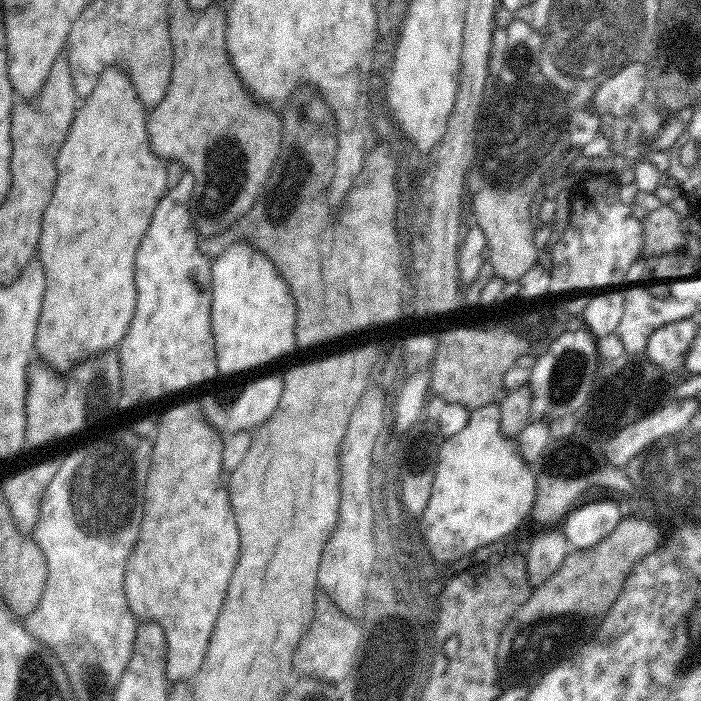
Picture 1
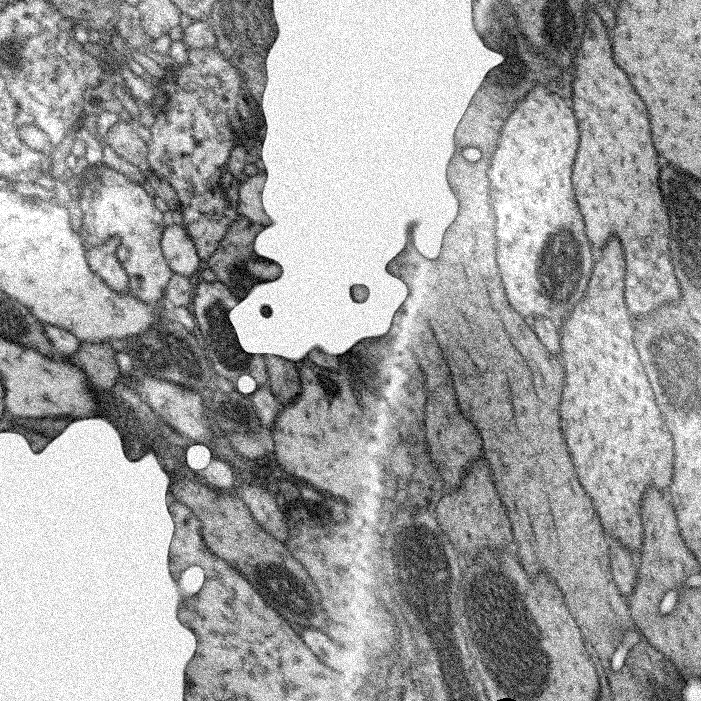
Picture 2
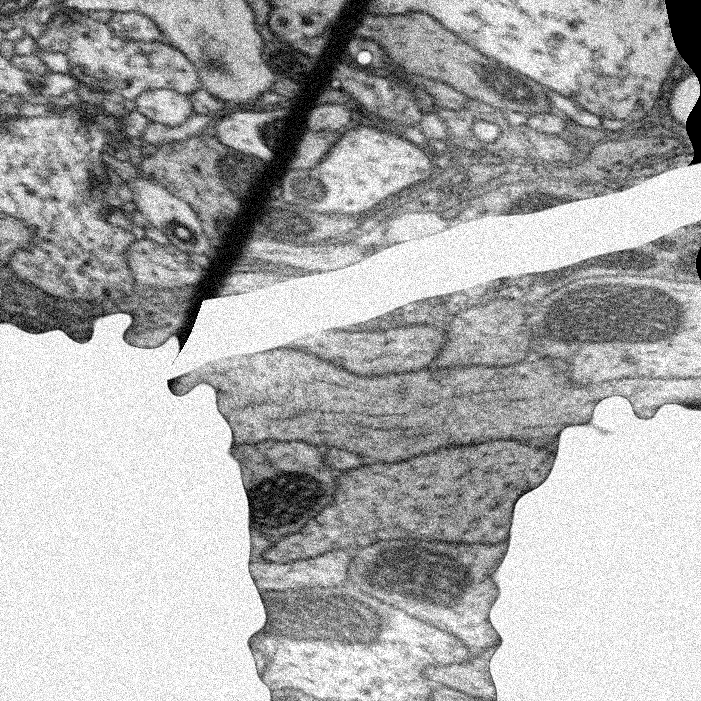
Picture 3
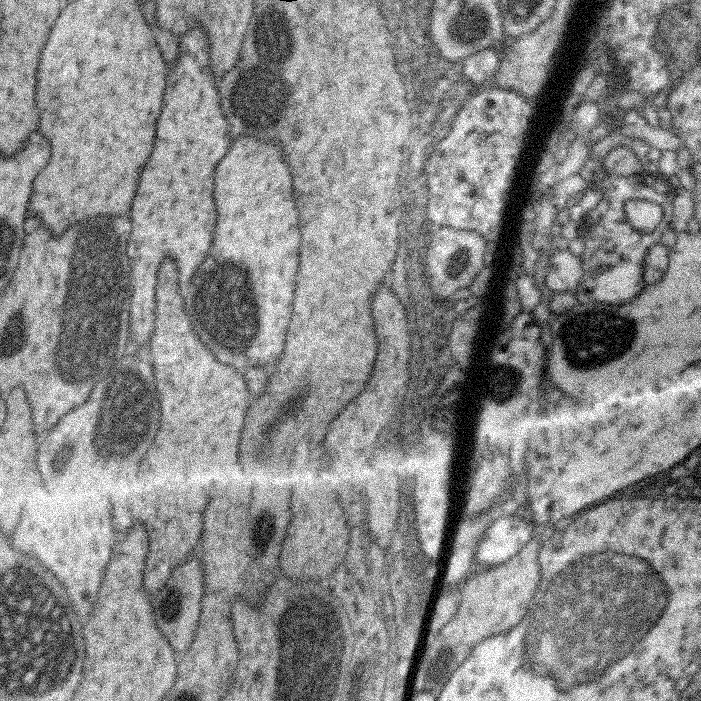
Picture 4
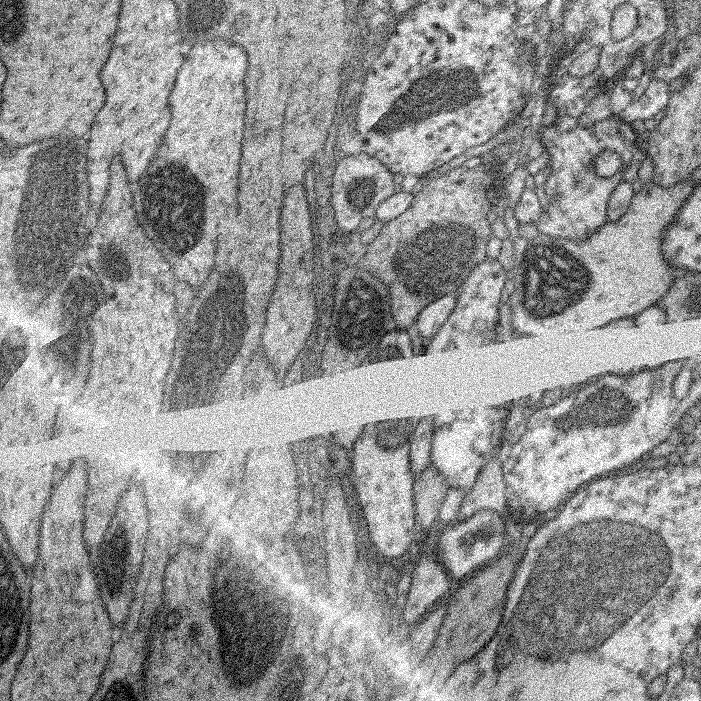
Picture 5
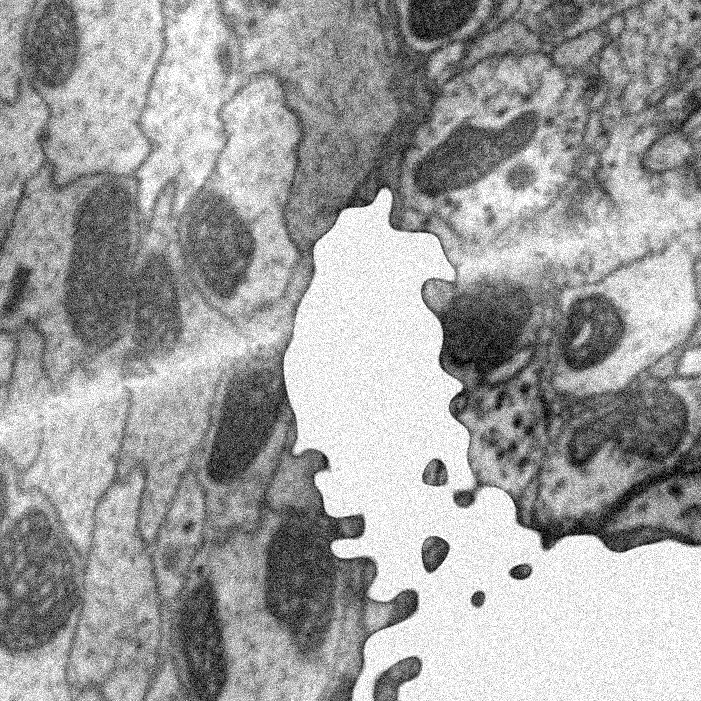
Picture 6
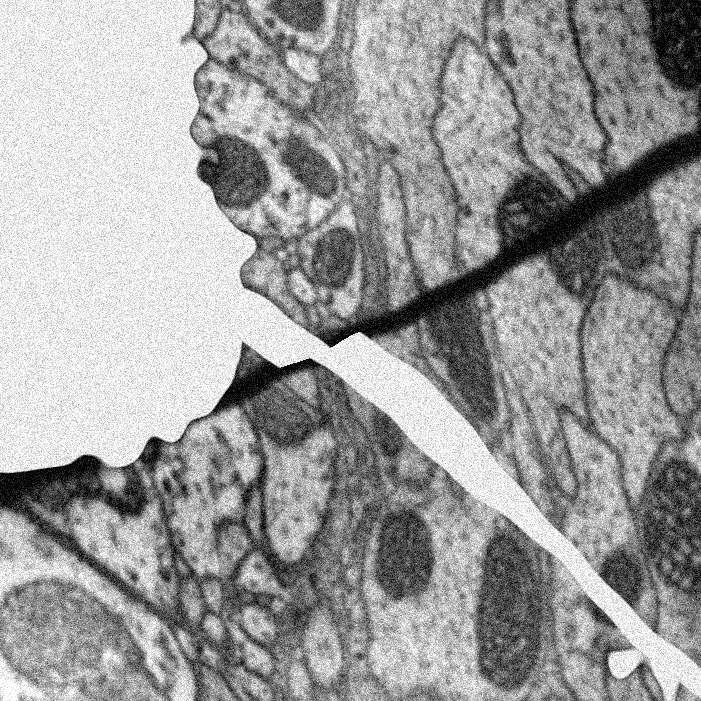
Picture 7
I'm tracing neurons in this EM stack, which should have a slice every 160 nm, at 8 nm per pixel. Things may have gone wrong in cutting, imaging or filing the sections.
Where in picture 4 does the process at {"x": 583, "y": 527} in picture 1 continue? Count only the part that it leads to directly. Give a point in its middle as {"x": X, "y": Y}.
{"x": 509, "y": 533}

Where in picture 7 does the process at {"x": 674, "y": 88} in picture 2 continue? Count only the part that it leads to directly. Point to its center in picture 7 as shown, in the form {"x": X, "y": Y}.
{"x": 645, "y": 37}

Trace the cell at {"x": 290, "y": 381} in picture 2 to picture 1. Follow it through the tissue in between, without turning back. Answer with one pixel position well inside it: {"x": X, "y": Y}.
{"x": 515, "y": 408}

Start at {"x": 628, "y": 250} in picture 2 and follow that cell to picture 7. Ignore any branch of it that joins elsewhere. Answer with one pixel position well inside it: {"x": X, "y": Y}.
{"x": 529, "y": 43}

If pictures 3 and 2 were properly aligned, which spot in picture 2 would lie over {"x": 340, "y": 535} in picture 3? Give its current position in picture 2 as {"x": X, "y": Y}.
{"x": 612, "y": 284}

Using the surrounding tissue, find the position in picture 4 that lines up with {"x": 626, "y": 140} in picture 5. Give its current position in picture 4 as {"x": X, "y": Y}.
{"x": 663, "y": 190}

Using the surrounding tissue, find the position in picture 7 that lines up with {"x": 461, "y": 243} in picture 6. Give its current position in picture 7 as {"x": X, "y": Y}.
{"x": 294, "y": 244}

